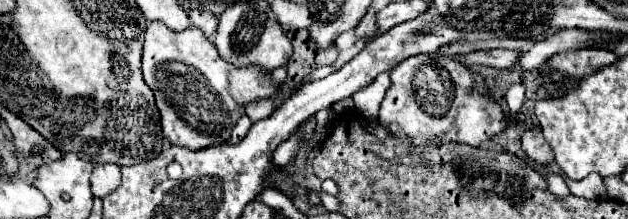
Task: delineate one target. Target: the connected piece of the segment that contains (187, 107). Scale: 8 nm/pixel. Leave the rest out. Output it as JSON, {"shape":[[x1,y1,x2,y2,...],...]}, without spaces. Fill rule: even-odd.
{"shape":[[149,22,143,46,143,76,155,94,161,114,163,136,189,150,203,150,223,144,231,138,231,130,245,114,249,102,271,98,279,92,271,72,261,66,237,68,219,58,215,44,195,26,183,32,169,30,163,22]]}

